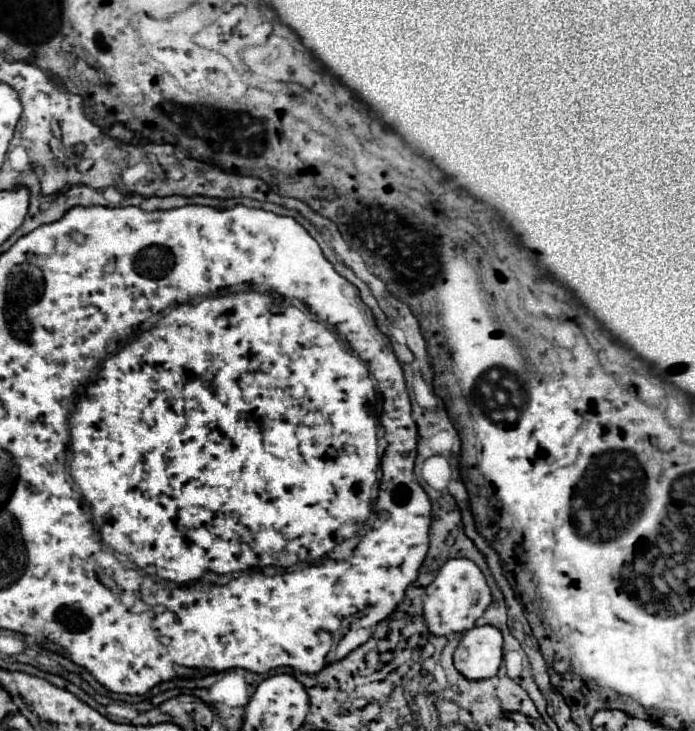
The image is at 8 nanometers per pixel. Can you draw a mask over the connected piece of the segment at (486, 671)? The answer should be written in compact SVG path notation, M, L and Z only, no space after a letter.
M474 626L464 632L454 652L454 666L470 680L492 678L502 664L502 644L502 632L496 626Z

